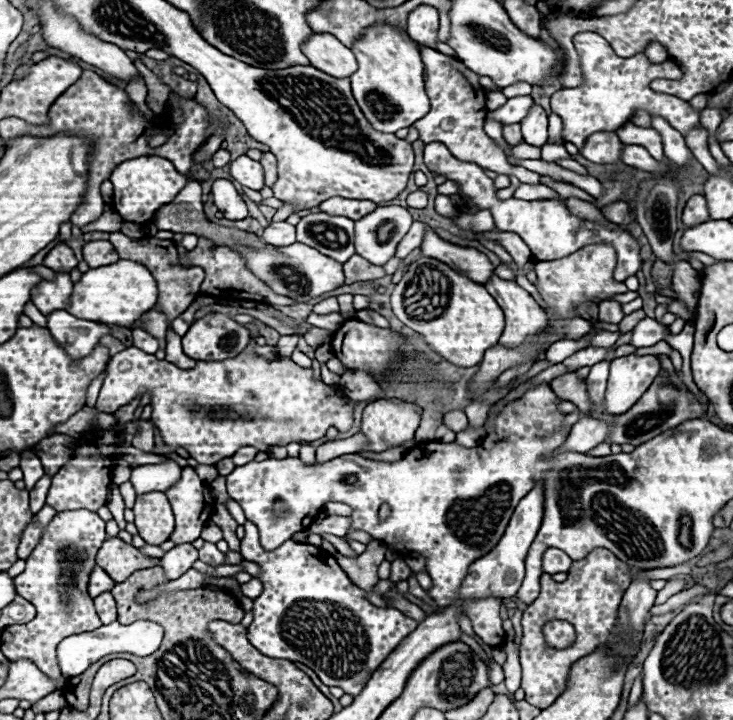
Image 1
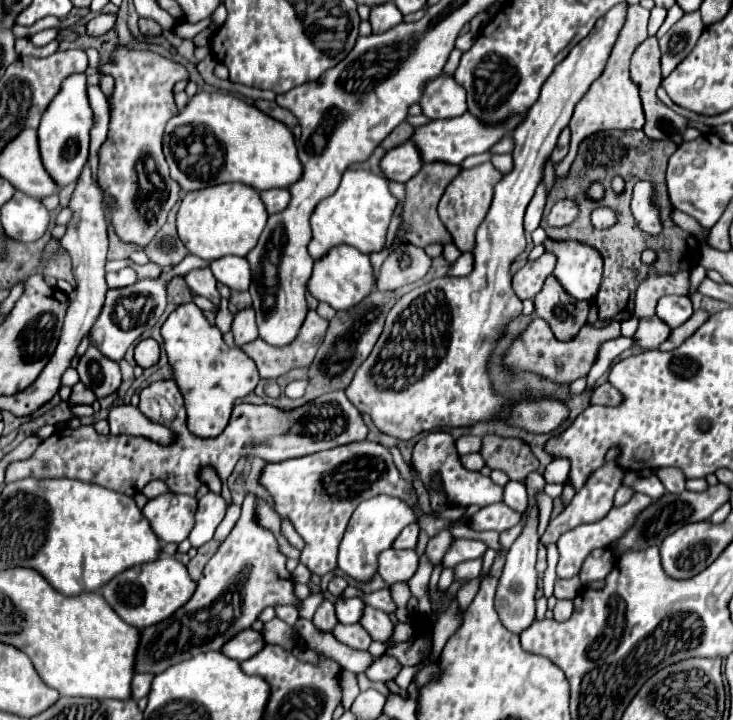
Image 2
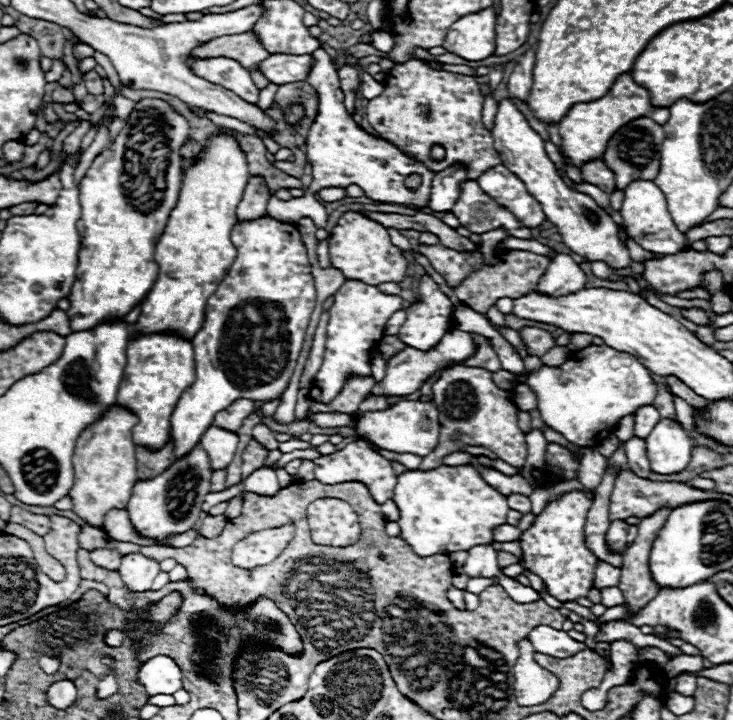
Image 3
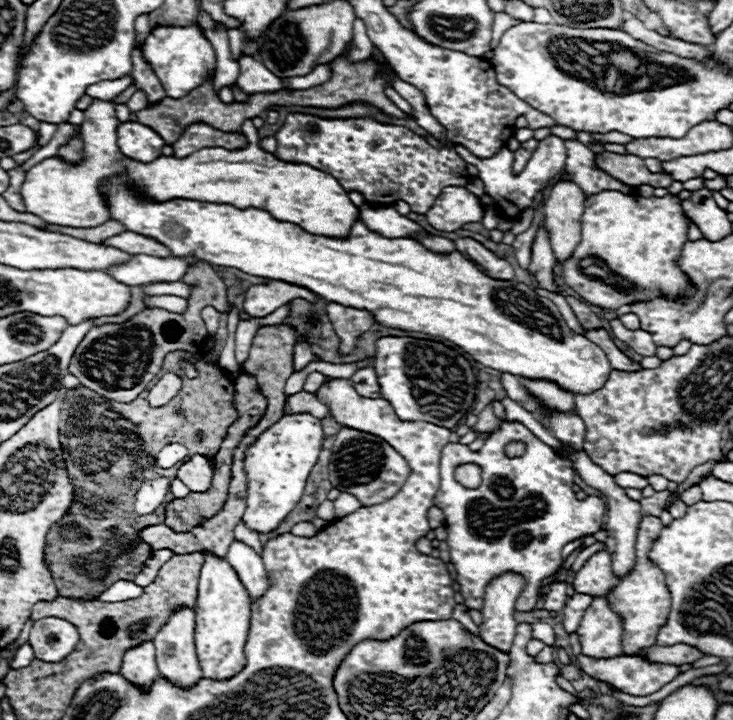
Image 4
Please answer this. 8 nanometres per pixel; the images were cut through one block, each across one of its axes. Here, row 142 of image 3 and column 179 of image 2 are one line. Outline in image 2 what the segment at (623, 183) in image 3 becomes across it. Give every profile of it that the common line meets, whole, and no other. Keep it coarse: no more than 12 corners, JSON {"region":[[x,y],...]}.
{"region":[[242,516],[174,616],[140,630],[136,674],[220,650],[300,602],[286,556]]}

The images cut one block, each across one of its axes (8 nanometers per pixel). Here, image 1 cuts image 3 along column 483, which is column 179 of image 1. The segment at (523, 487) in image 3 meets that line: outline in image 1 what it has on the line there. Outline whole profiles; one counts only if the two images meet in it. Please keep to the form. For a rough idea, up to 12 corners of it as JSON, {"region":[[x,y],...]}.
{"region":[[174,460],[132,468],[136,494],[166,490],[180,478]]}

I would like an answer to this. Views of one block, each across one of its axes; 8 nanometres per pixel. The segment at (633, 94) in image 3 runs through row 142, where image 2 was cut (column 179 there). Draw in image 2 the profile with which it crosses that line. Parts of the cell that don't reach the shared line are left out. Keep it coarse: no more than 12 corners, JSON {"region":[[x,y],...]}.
{"region":[[174,556],[120,572],[100,594],[124,622],[158,624],[196,584]]}

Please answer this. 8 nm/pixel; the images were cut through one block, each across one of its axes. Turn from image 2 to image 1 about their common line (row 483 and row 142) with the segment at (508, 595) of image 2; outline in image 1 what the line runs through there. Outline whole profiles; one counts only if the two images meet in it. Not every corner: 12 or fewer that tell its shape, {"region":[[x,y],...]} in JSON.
{"region":[[532,104],[520,122],[524,142],[544,146],[548,140],[548,114]]}

